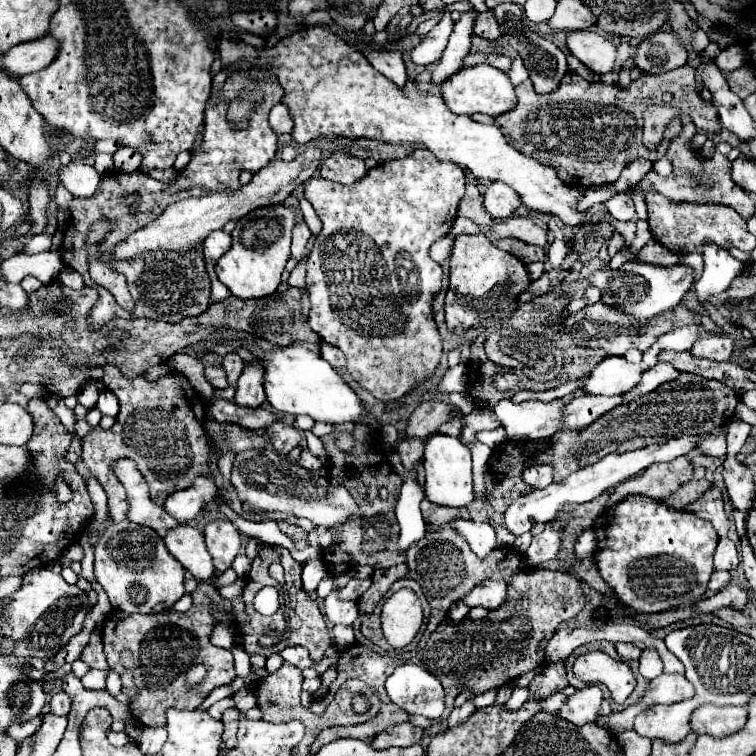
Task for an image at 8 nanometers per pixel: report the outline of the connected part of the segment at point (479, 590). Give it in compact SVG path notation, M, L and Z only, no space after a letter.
M486 580L486 582L474 586L474 590L470 594L466 594L466 598L462 598L462 602L466 602L470 608L482 606L488 610L500 608L506 600L508 600L508 584L498 582L498 580Z

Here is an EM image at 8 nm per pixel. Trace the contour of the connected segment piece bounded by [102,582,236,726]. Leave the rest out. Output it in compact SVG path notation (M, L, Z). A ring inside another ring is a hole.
M202 582L192 592L192 608L188 612L166 612L166 614L122 614L122 612L110 612L102 624L102 642L104 652L108 658L108 668L118 672L122 678L122 666L120 666L120 650L130 648L134 652L134 672L128 674L128 680L122 684L122 688L128 688L130 694L138 694L134 702L130 704L132 714L140 724L146 726L164 726L166 722L166 710L168 708L182 708L182 710L194 710L198 708L204 698L222 684L230 684L236 676L232 652L218 648L210 642L210 634L218 620L212 620L212 606L216 606L222 612L232 610L232 602L224 600L214 584ZM194 664L206 666L206 676L200 684L190 686L186 684L186 670Z

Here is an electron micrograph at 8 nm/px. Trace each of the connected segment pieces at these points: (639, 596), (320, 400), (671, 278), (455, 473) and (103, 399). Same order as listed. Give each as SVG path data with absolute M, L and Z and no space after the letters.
M630 496L628 500L618 502L618 506L604 510L594 524L594 532L598 540L598 550L594 554L594 558L598 558L598 570L602 578L614 586L614 592L628 608L654 614L680 604L690 606L704 596L708 580L714 572L712 556L718 544L718 534L710 522L700 520L690 512L678 512L662 506L646 496Z
M286 346L276 348L264 354L264 390L266 398L274 410L286 412L292 416L308 414L314 422L330 422L330 424L358 424L368 418L368 410L364 408L360 396L336 374L336 370L318 354L304 346Z
M626 262L622 264L618 270L594 270L588 278L590 286L598 288L602 292L600 302L612 308L620 308L624 310L628 316L634 316L638 322L648 322L668 310L674 310L678 306L678 302L682 300L682 296L686 294L688 288L692 288L694 278L692 278L692 270L688 266L682 264L674 264L674 266L650 266L650 264L632 264Z
M430 434L424 444L424 470L426 470L426 496L440 506L468 506L474 500L472 492L472 456L470 448L456 436Z
M108 390L100 392L96 408L102 412L102 416L116 418L116 414L118 414L118 400L114 400L114 394L108 394Z

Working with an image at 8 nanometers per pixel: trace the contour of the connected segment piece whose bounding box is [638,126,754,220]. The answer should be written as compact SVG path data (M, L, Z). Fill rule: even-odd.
M696 126L684 128L680 132L680 136L676 136L670 142L670 146L668 146L668 150L664 154L664 158L668 158L672 162L672 174L664 178L658 172L650 170L638 184L642 194L658 192L658 194L666 196L668 200L680 202L680 204L682 202L688 202L688 204L724 204L724 206L734 208L744 220L748 220L750 216L754 216L754 202L740 186L736 186L732 182L732 178L730 178L730 166L732 166L730 160L726 156L722 156L722 154L716 154L716 152L712 156L708 156L708 158L702 156L700 152L696 152L692 148L692 144L690 144L692 142L692 128L696 128ZM688 176L692 176L690 184L688 184Z

